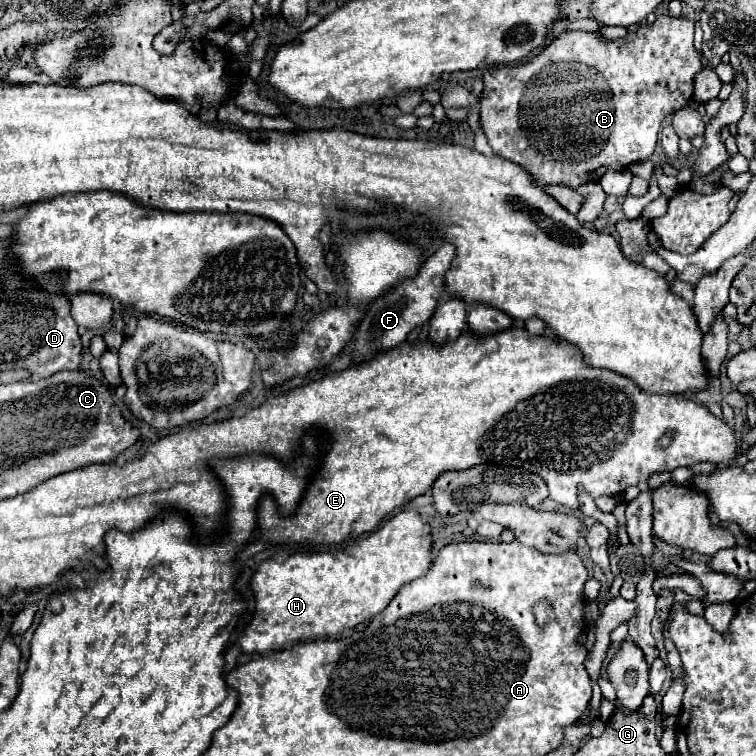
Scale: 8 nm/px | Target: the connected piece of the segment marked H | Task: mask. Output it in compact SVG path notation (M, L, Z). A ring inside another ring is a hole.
M404 510L404 512L396 514L396 516L392 516L388 522L384 522L384 524L382 524L376 532L372 532L372 534L364 536L364 538L362 538L362 542L350 544L346 550L298 552L298 554L290 556L286 562L264 562L264 564L258 568L258 572L254 574L254 578L252 578L252 590L254 590L254 594L256 594L256 614L254 614L252 622L246 626L244 634L238 638L240 648L242 648L244 652L248 652L248 654L252 654L252 652L258 652L258 654L264 654L264 652L276 652L276 650L290 648L290 646L294 646L294 644L298 644L298 642L312 640L312 638L338 638L338 636L342 634L342 630L344 630L344 628L354 628L354 626L356 626L356 624L360 624L360 622L372 620L376 614L380 614L380 612L388 606L388 602L396 596L396 592L398 592L404 584L408 584L408 582L412 582L412 580L422 578L422 576L426 576L426 574L428 574L428 570L430 570L430 566L432 566L432 558L430 558L432 546L434 546L434 542L432 542L430 524L428 524L428 522L424 522L424 520L420 518L420 514L418 514L418 512L414 512L414 510Z

